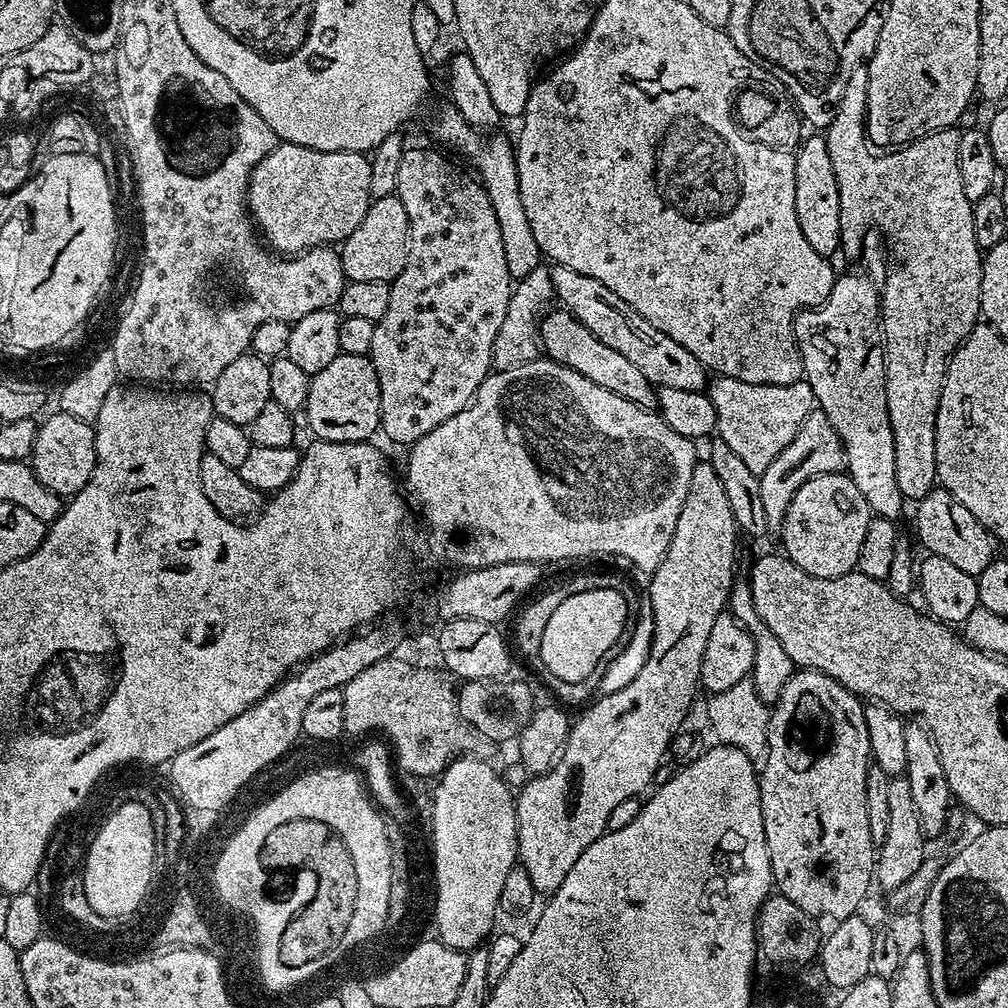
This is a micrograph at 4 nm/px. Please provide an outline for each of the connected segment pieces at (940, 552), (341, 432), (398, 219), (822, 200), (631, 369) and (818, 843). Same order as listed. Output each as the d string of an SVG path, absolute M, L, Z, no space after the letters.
M943 490L927 492L921 500L915 501L914 508L916 508L916 536L927 555L944 558L958 570L964 570L966 574L975 577L980 576L982 570L986 570L986 566L992 563L993 541L980 523L963 506L957 504L949 492Z
M341 354L334 366L312 377L307 408L306 420L316 436L332 436L335 440L367 437L375 429L380 409L380 391L371 359Z
M395 202L377 207L375 211L365 219L347 241L348 275L357 285L392 286L400 281L408 265L412 249L412 231L410 230L412 217Z
M812 134L803 141L796 153L796 173L794 174L794 210L802 238L810 250L821 258L831 257L832 251L840 248L840 214L836 203L836 190L832 170L828 167L828 142L823 135Z
M554 312L538 328L538 344L543 355L545 352L552 359L549 361L586 377L590 382L610 390L610 394L618 394L618 398L626 398L626 402L634 402L634 406L649 410L657 407L657 389L653 388L646 378L642 378L636 366L630 366L626 358L614 354L609 348L598 343L568 312Z
M811 670L793 671L775 704L771 705L768 717L768 742L766 751L762 756L764 769L761 767L758 772L762 822L766 834L766 846L770 854L772 882L775 891L779 895L790 898L790 902L794 902L794 906L798 906L798 910L802 910L814 918L819 918L821 921L832 920L831 922L839 922L845 920L847 916L857 915L861 911L860 903L868 896L868 887L871 889L874 884L874 845L870 836L870 822L866 814L866 794L870 787L870 781L868 781L870 753L868 751L868 741L862 735L861 725L857 721L855 724L854 721L847 720L844 717L851 710L852 703L854 703L852 693L847 692L841 684L830 679L829 676Z

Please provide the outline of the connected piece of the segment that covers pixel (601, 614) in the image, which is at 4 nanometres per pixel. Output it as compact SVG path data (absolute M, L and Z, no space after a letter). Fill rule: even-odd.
M615 586L572 592L554 610L546 634L542 634L542 650L538 657L548 667L552 676L557 676L564 684L576 684L584 680L596 667L601 667L600 659L615 646L621 643L620 635L625 635L624 623L629 623L628 604ZM620 640L620 641L619 641ZM600 664L600 665L599 665Z

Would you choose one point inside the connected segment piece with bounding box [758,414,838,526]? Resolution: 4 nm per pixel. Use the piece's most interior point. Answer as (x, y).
(813, 451)

